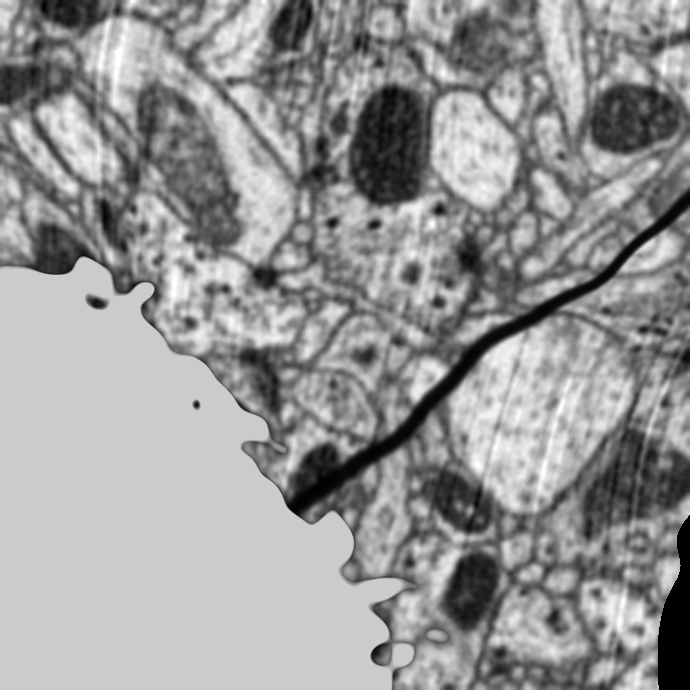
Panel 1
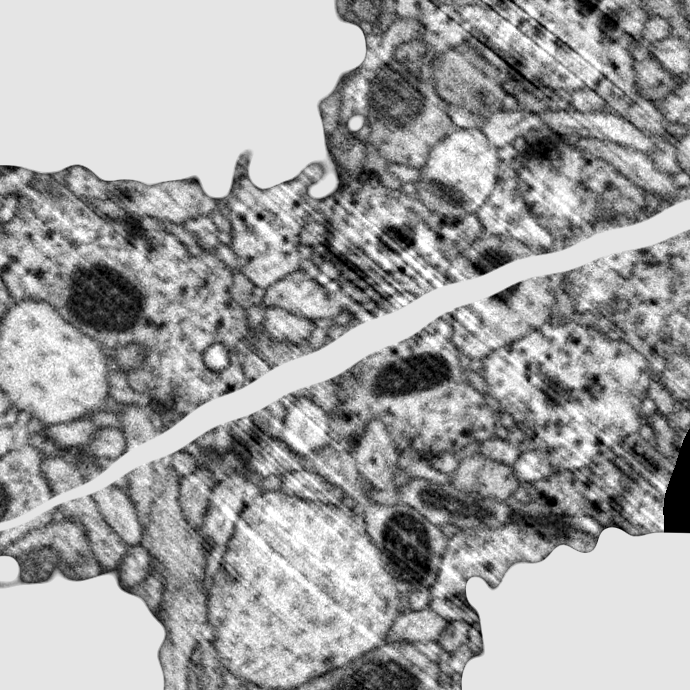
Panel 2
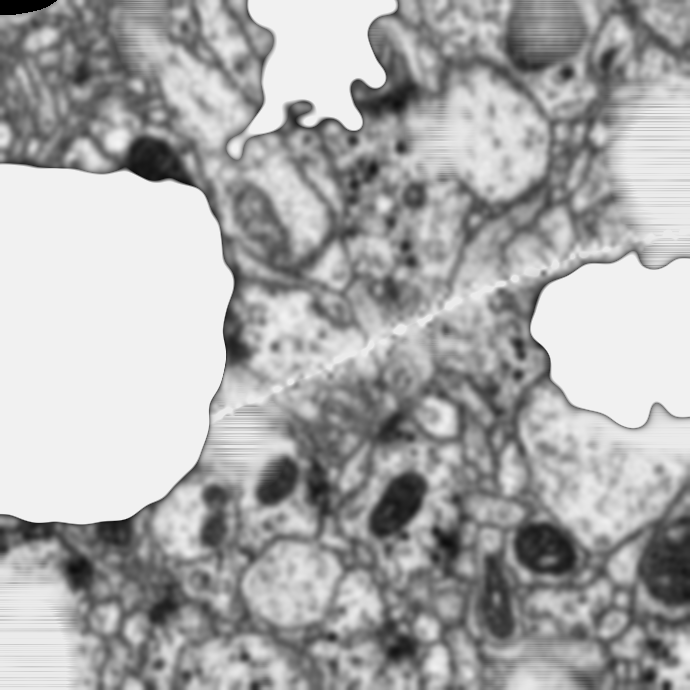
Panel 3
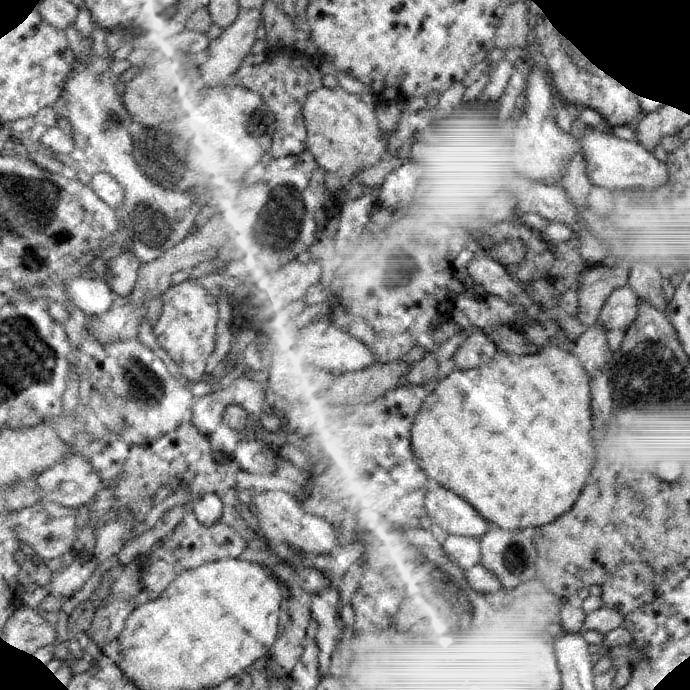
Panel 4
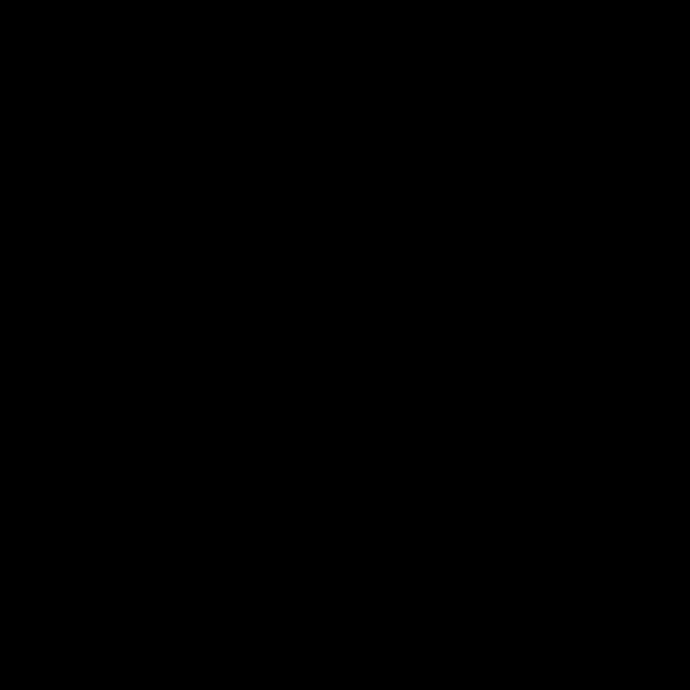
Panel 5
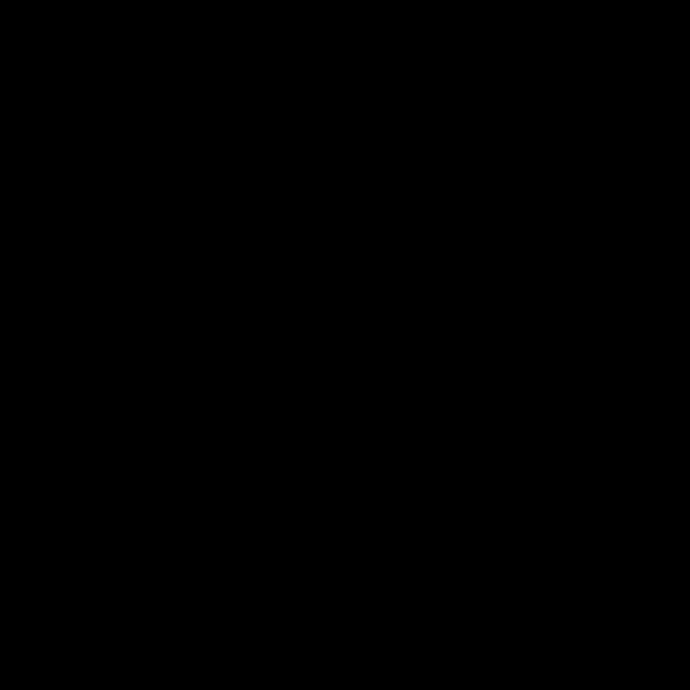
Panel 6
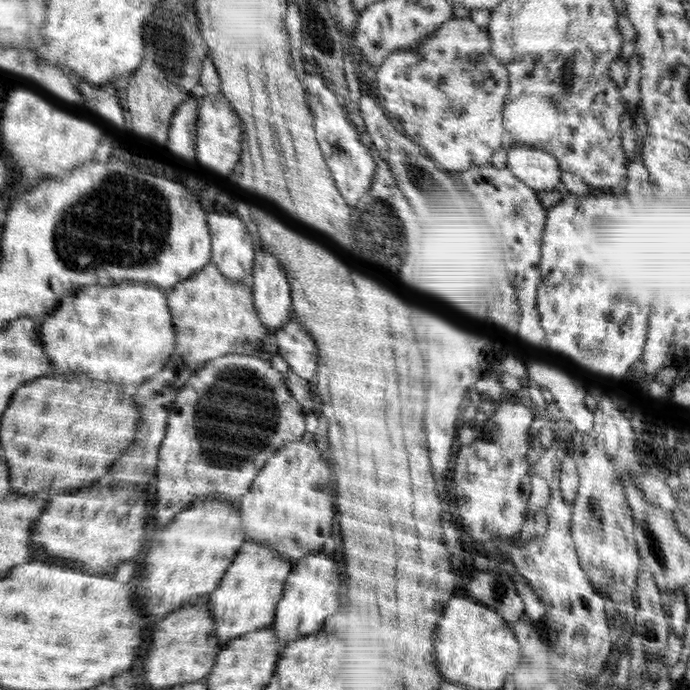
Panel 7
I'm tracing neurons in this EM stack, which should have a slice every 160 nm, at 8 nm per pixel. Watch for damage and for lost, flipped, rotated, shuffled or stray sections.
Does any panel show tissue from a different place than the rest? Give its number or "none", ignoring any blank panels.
7

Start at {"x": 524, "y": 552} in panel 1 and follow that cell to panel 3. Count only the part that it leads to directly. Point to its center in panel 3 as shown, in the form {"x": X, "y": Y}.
{"x": 623, "y": 567}

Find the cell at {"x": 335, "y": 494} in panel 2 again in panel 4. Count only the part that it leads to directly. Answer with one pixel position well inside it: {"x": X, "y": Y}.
{"x": 474, "y": 350}

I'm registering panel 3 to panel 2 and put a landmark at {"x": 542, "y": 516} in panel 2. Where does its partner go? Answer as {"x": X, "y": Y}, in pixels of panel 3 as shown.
{"x": 494, "y": 676}

